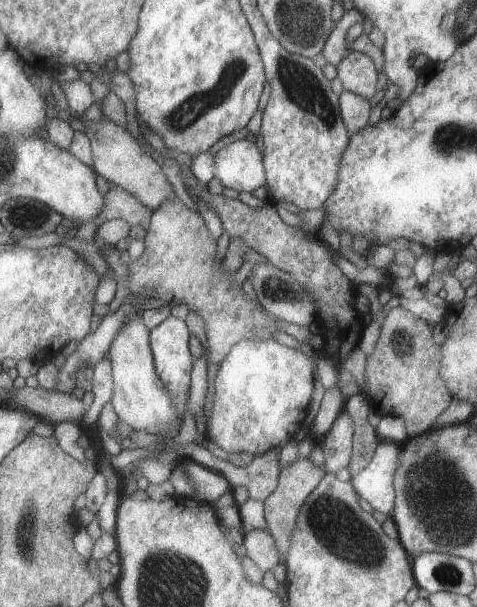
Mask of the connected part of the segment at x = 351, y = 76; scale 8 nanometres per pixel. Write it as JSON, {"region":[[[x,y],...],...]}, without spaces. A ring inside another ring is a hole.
{"region":[[[351,50],[336,67],[344,91],[370,100],[379,90],[378,71],[369,56]]]}

